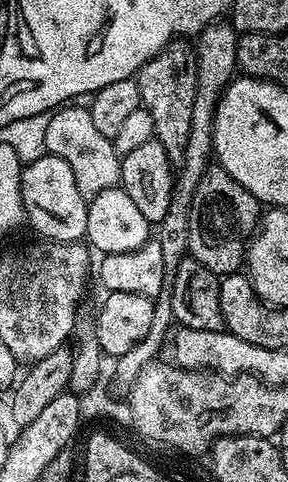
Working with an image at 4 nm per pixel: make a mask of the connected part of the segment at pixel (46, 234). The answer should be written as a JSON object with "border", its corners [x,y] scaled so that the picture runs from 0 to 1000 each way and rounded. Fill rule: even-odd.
{"border":[[[160,317],[94,338],[69,361],[87,454],[142,496],[177,504],[274,504],[302,492],[306,421],[271,396],[257,357],[229,332]]]}

